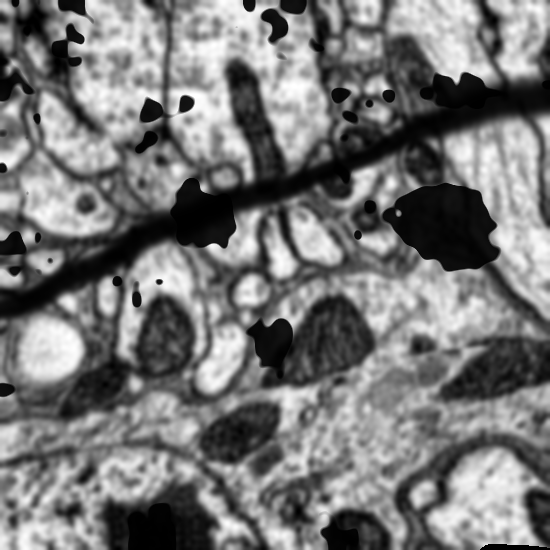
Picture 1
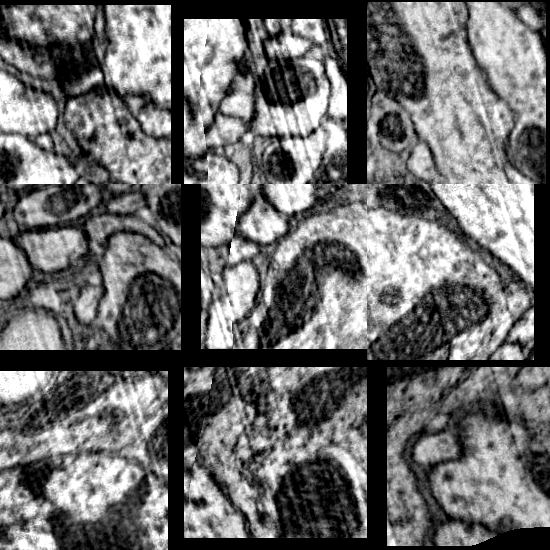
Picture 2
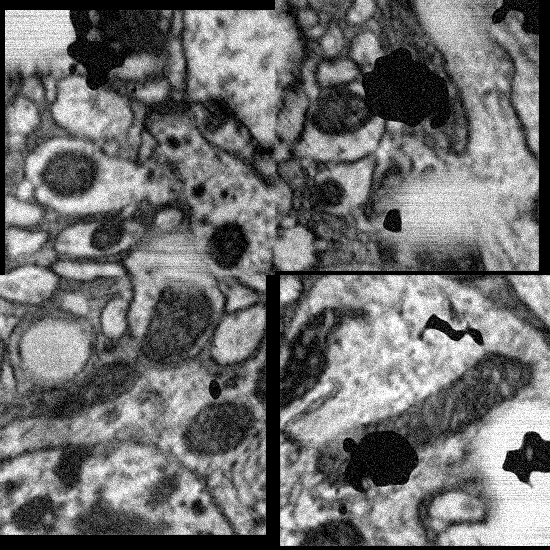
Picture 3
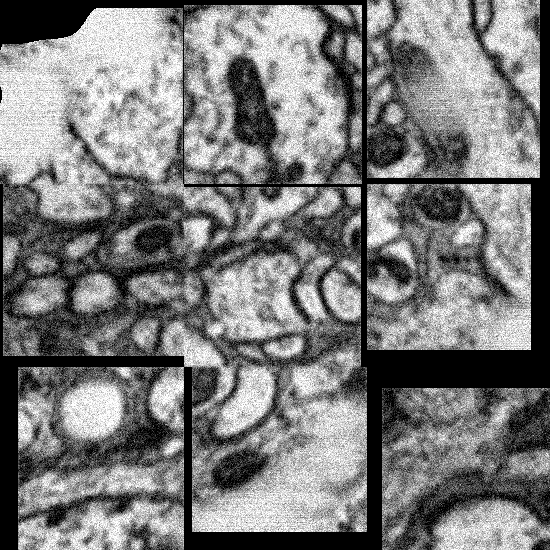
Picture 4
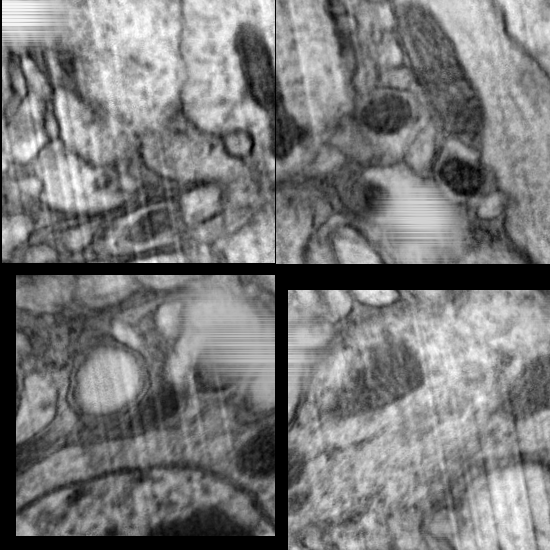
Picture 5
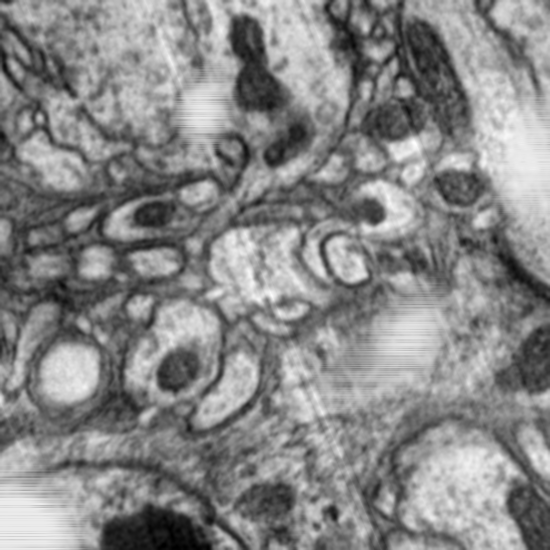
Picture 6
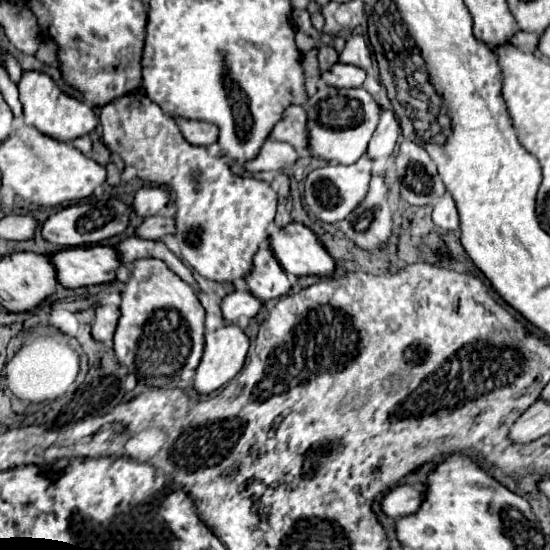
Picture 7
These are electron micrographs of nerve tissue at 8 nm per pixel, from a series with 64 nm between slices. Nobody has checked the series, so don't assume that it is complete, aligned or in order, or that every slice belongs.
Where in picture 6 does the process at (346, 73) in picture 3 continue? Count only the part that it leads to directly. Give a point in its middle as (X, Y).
(407, 89)

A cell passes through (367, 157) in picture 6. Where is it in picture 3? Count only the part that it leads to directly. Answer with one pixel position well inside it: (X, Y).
(289, 124)

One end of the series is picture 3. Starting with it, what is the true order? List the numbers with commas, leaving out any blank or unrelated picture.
3, 2, 7, 1, 5, 4, 6

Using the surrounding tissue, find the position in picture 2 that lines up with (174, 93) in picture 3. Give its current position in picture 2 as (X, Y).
(101, 78)

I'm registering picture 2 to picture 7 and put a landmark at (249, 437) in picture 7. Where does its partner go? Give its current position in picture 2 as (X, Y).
(245, 384)

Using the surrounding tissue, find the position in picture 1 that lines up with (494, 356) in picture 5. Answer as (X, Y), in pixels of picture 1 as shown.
(442, 334)

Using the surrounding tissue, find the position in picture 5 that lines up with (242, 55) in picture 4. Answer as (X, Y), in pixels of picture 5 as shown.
(247, 17)

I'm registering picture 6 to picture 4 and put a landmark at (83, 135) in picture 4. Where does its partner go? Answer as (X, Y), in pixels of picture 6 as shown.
(80, 92)

